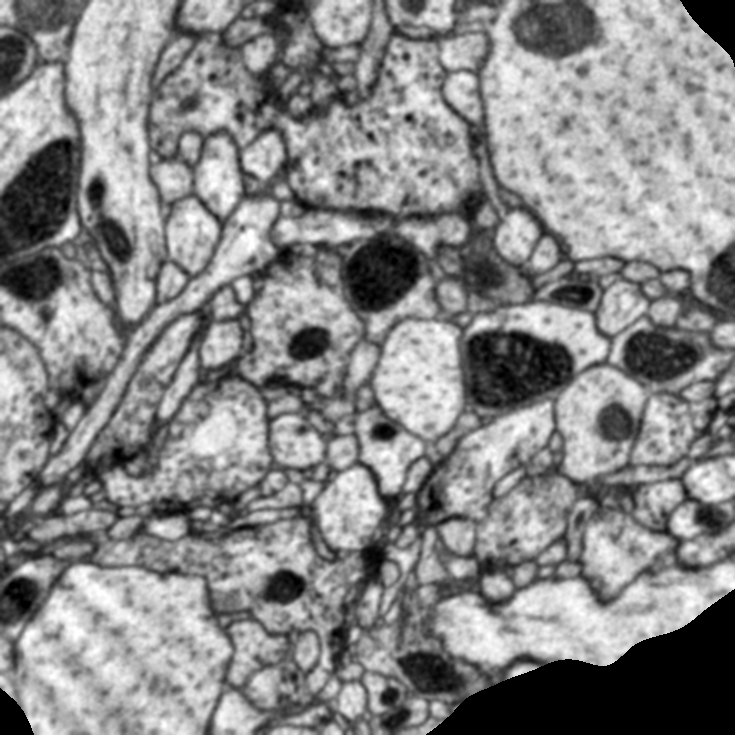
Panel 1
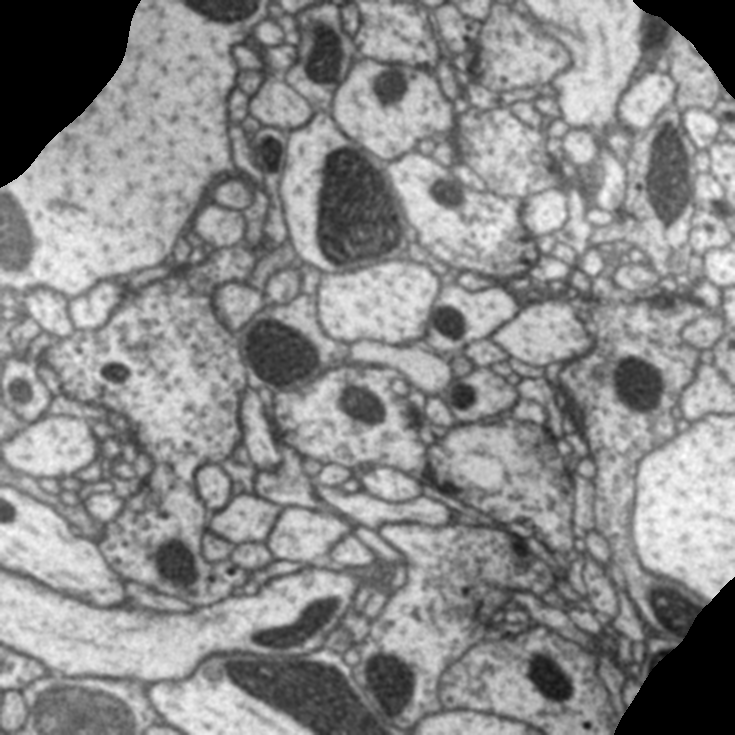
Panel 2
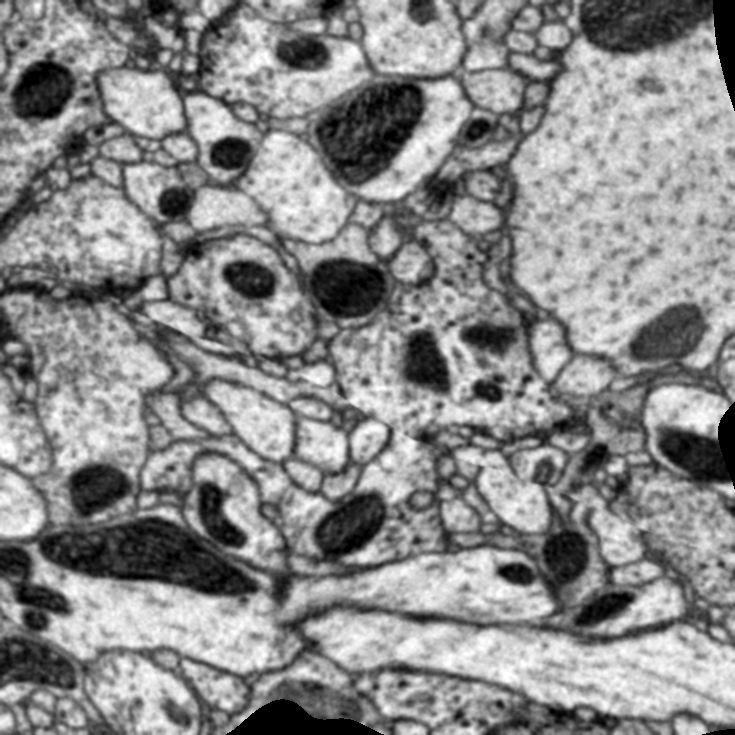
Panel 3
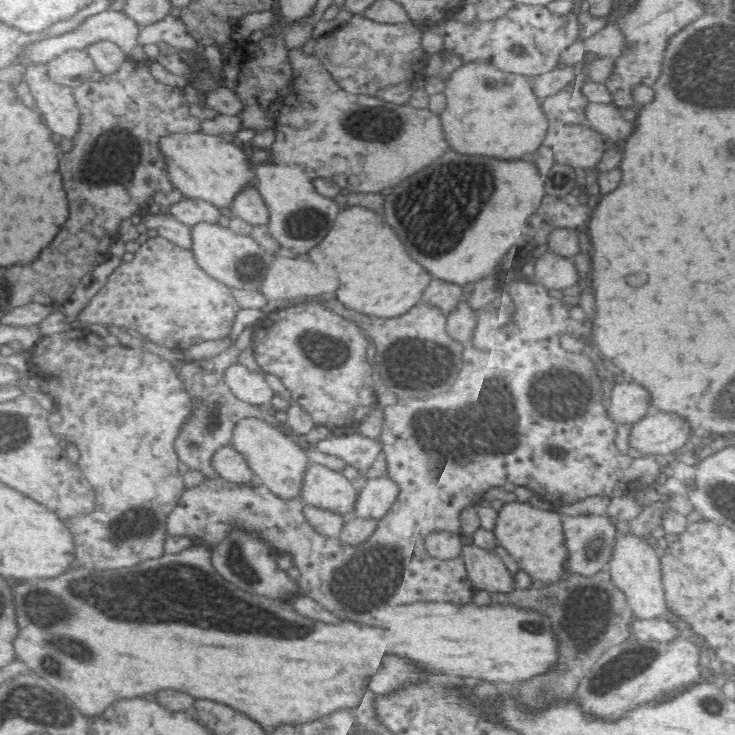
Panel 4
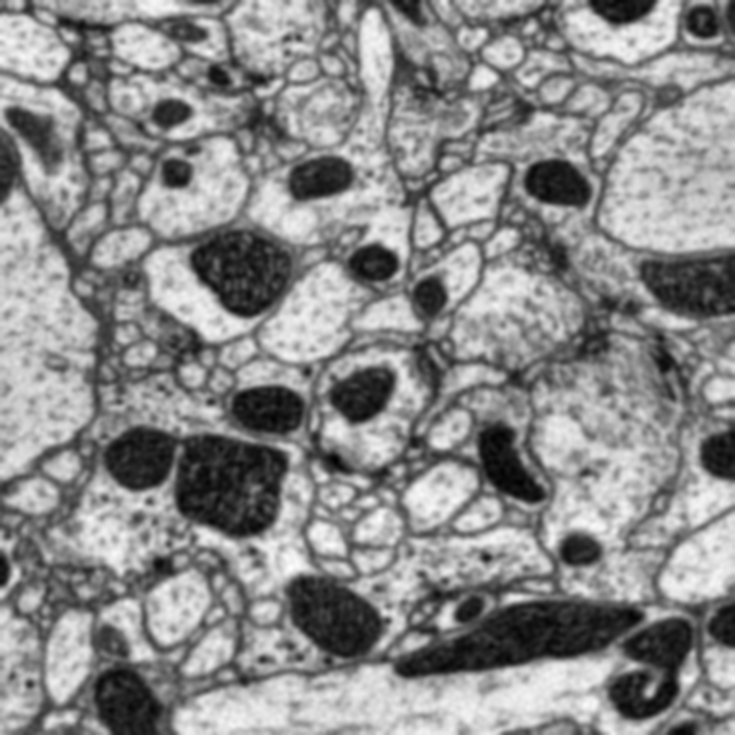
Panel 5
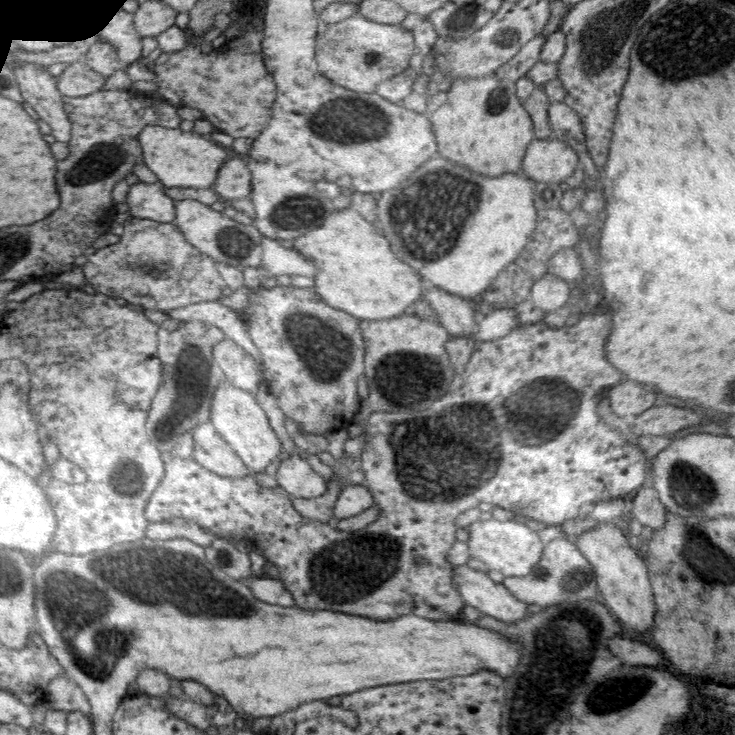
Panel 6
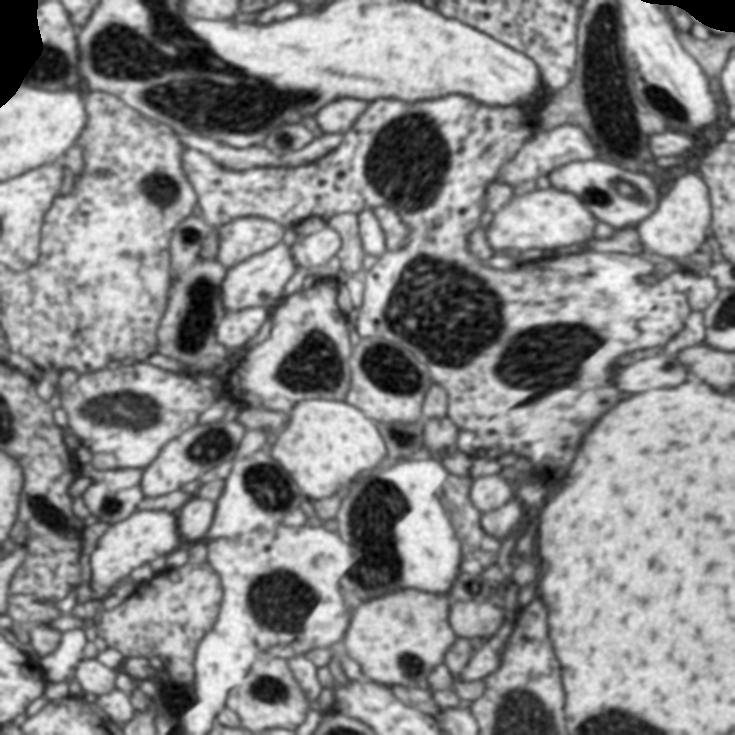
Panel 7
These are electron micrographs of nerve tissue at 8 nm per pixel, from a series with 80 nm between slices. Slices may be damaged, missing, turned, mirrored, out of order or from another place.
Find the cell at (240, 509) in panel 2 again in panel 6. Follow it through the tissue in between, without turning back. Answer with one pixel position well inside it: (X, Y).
(300, 480)

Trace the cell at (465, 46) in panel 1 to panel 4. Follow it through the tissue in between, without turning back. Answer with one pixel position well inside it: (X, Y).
(660, 434)

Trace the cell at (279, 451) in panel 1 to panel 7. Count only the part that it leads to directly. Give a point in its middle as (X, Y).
(192, 454)

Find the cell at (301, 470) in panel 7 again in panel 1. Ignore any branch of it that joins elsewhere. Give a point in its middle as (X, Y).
(419, 385)

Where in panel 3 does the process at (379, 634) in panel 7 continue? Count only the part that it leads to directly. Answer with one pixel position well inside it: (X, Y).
(407, 33)

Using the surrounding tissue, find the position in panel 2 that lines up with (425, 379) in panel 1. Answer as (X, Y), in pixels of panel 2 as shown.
(372, 294)

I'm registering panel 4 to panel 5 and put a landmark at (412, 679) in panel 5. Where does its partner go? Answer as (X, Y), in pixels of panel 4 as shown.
(291, 635)

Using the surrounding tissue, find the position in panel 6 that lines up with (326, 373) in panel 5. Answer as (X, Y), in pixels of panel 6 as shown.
(358, 332)

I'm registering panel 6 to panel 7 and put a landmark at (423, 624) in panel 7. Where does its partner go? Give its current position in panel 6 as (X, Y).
(493, 149)

